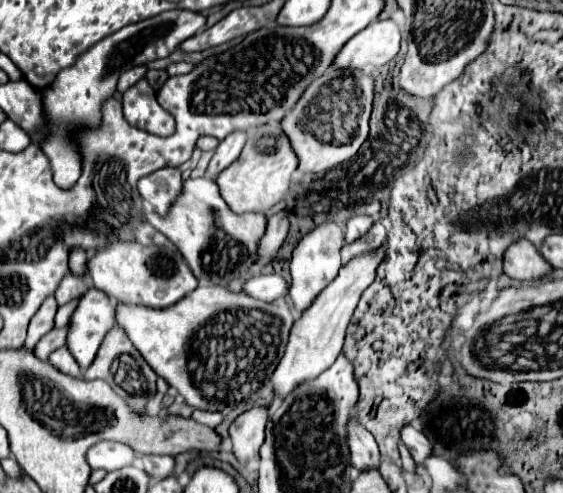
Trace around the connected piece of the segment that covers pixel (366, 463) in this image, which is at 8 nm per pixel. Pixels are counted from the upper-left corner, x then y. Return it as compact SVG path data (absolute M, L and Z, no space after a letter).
M352 416L346 426L346 438L350 448L350 462L356 470L366 468L378 468L380 464L380 452L376 446L376 440L368 430L364 430L358 420Z

